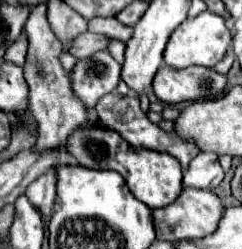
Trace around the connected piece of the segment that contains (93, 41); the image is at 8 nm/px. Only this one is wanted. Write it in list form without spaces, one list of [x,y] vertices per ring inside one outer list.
[[[80,33],[72,45],[68,47],[68,53],[72,53],[76,59],[82,59],[82,57],[90,57],[92,53],[100,51],[100,49],[106,49],[108,47],[108,39],[104,35],[96,35],[96,33]]]

